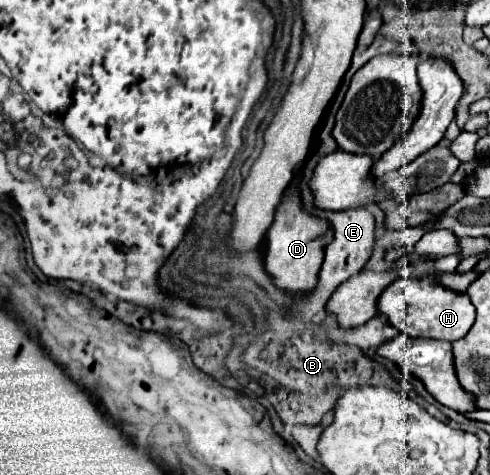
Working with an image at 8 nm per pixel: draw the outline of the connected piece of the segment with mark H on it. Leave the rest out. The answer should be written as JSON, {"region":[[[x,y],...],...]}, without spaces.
{"region":[[[398,278],[378,296],[378,314],[410,338],[434,338],[454,342],[468,334],[474,324],[474,306],[466,294],[448,292],[432,278]]]}

